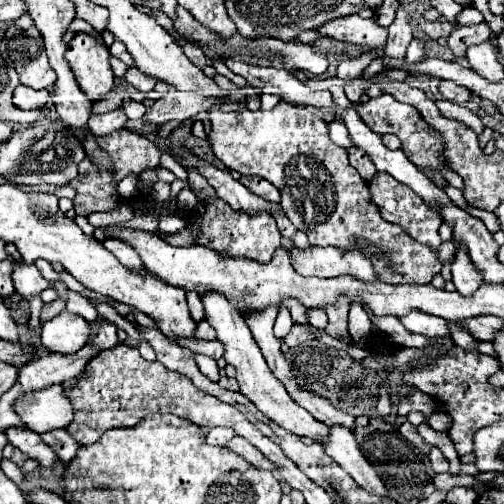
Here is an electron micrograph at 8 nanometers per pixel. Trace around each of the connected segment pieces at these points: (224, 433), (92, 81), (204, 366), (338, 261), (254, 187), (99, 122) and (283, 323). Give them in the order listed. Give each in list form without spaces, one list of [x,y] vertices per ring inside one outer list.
[[[211,428],[207,434],[207,442],[211,446],[225,446],[233,436],[235,436],[235,432],[229,428]]]
[[[77,32],[67,44],[65,60],[89,100],[103,98],[113,88],[113,72],[109,66],[107,46],[85,32]]]
[[[195,354],[195,362],[199,366],[199,370],[211,380],[211,382],[219,382],[219,368],[217,368],[217,362],[209,356],[203,356],[203,354]]]
[[[293,246],[289,250],[291,266],[301,276],[317,276],[317,278],[335,278],[335,276],[355,276],[363,282],[377,280],[373,272],[371,260],[361,256],[361,252],[345,252],[333,246],[309,246],[305,250]]]
[[[241,176],[239,182],[241,182],[247,190],[251,190],[253,194],[261,196],[263,200],[279,202],[279,192],[277,192],[277,188],[275,188],[271,182],[263,180],[263,178],[257,178],[257,176]]]
[[[111,110],[105,114],[91,114],[87,128],[93,136],[107,136],[115,130],[121,130],[125,126],[125,120],[127,120],[127,116],[121,110]]]
[[[279,308],[279,316],[277,316],[277,322],[275,322],[275,336],[279,340],[283,340],[291,332],[291,326],[293,326],[293,320],[289,316],[289,310],[287,308]]]

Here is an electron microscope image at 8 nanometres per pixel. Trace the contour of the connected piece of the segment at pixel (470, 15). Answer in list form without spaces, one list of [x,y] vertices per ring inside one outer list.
[[[467,6],[467,8],[463,8],[463,12],[457,16],[457,22],[463,24],[463,26],[479,24],[479,22],[483,22],[483,14],[481,14],[475,6]]]

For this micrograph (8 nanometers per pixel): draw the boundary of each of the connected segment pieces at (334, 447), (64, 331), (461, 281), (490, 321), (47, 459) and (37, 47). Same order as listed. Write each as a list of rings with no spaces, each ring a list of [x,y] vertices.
[[[345,428],[329,430],[329,438],[323,444],[323,448],[363,490],[367,490],[379,498],[389,496],[385,482],[373,470],[369,460],[363,456],[361,448],[355,442],[355,436],[349,430],[345,430]]]
[[[61,312],[41,326],[41,342],[49,352],[71,354],[85,346],[89,338],[89,322],[77,314]]]
[[[457,244],[457,252],[451,262],[451,274],[453,274],[453,284],[455,284],[457,292],[463,296],[473,296],[479,290],[479,286],[483,284],[483,276],[471,264],[467,248],[463,244]]]
[[[473,316],[469,320],[461,320],[459,326],[463,330],[467,330],[473,338],[483,340],[483,342],[491,342],[495,332],[499,332],[503,328],[503,320],[497,316]]]
[[[9,428],[5,430],[5,436],[9,444],[19,448],[27,458],[37,460],[39,466],[43,468],[53,468],[55,462],[59,460],[59,456],[41,440],[37,432],[31,432],[27,428]]]
[[[11,24],[1,42],[1,56],[13,64],[21,84],[29,88],[43,90],[53,86],[57,80],[55,70],[49,66],[45,56],[43,38],[35,26],[21,30]]]

